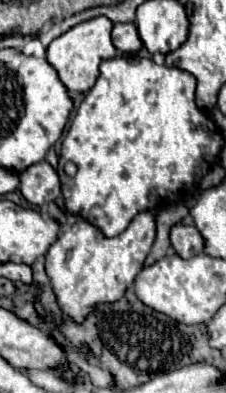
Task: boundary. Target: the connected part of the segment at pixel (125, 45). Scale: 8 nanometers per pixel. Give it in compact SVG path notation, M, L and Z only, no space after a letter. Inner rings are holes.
M132 22L130 24L114 24L112 42L120 52L128 52L128 54L134 54L144 46L138 36L138 30Z

